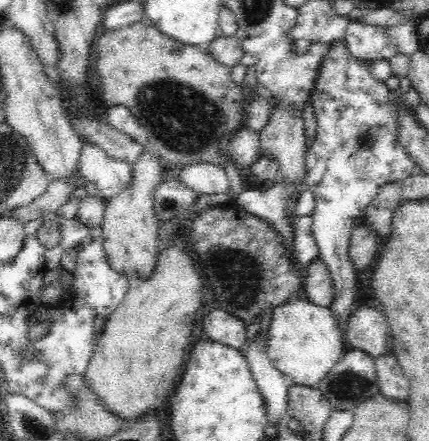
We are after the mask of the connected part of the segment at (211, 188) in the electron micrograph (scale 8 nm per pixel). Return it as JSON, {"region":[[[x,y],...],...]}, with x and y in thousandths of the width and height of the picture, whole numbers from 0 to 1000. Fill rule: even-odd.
{"region":[[[443,372],[429,381],[406,385],[424,422],[452,435],[462,449],[494,444],[494,440],[531,440],[536,417],[517,372]]]}

